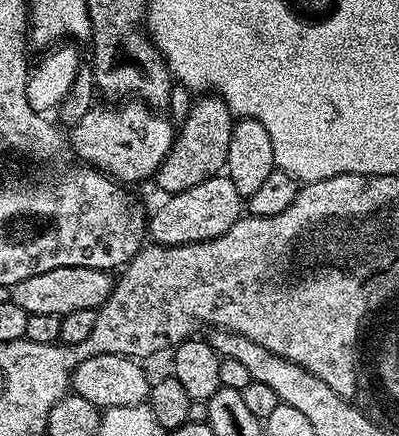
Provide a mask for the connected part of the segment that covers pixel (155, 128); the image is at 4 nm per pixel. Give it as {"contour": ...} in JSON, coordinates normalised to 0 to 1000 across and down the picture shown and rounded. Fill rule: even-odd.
{"contour":[[[323,229],[306,252],[231,248],[178,291],[183,344],[206,374],[306,420],[353,417],[391,401],[414,374],[439,314],[436,282],[411,259],[378,252],[351,229]]]}

